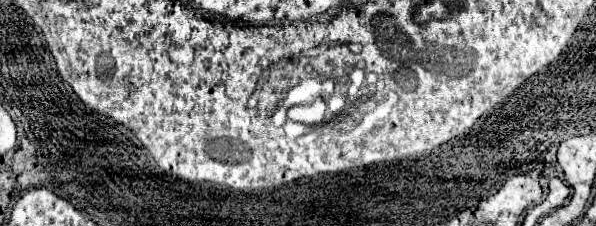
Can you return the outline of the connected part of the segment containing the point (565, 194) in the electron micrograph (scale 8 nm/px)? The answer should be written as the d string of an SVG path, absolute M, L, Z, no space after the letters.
M554 177L549 182L549 195L547 198L561 198L561 205L563 206L567 198L570 196L570 189L564 184L562 180Z

